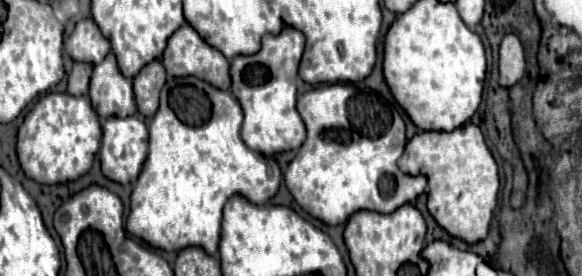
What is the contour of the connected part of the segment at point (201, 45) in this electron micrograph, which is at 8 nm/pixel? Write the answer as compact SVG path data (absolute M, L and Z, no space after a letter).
M190 24L180 26L180 30L176 30L176 34L172 34L172 38L168 40L168 46L162 54L162 64L170 76L178 76L178 78L196 76L196 78L216 86L218 90L230 90L230 62L216 48L208 46Z

